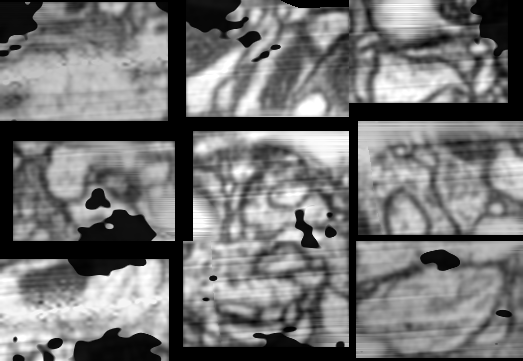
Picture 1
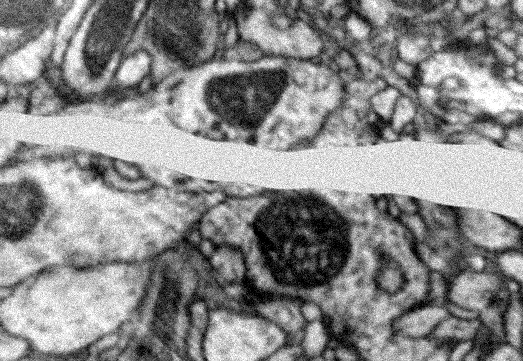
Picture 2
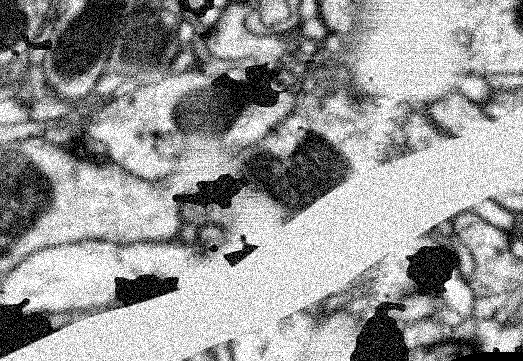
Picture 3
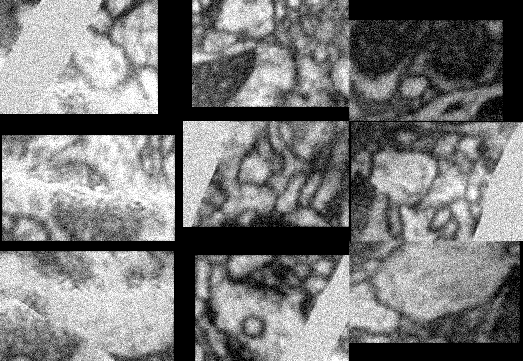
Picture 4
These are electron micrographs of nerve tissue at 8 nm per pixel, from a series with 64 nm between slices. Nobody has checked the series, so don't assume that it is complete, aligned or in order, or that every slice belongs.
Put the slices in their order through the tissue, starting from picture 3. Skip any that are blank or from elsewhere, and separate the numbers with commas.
3, 4, 2, 1

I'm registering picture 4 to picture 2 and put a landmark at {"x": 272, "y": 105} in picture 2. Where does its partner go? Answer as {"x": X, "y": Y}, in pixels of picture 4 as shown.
{"x": 236, "y": 90}

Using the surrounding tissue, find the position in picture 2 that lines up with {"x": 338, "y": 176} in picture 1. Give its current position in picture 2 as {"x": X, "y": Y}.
{"x": 327, "y": 12}

